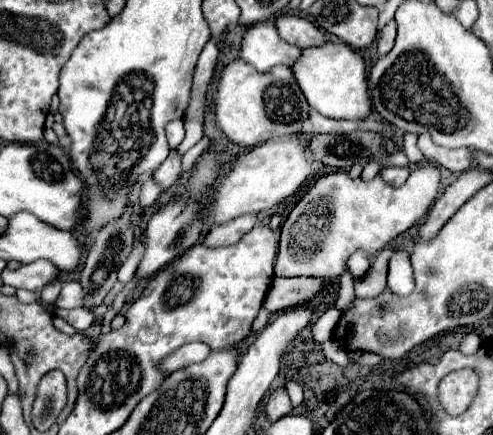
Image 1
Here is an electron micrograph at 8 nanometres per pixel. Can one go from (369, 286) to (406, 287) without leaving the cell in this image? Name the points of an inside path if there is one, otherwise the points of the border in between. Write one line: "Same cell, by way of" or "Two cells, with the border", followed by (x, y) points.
Two cells, with the border (387, 288), (387, 274), (389, 271), (389, 262), (396, 250)

